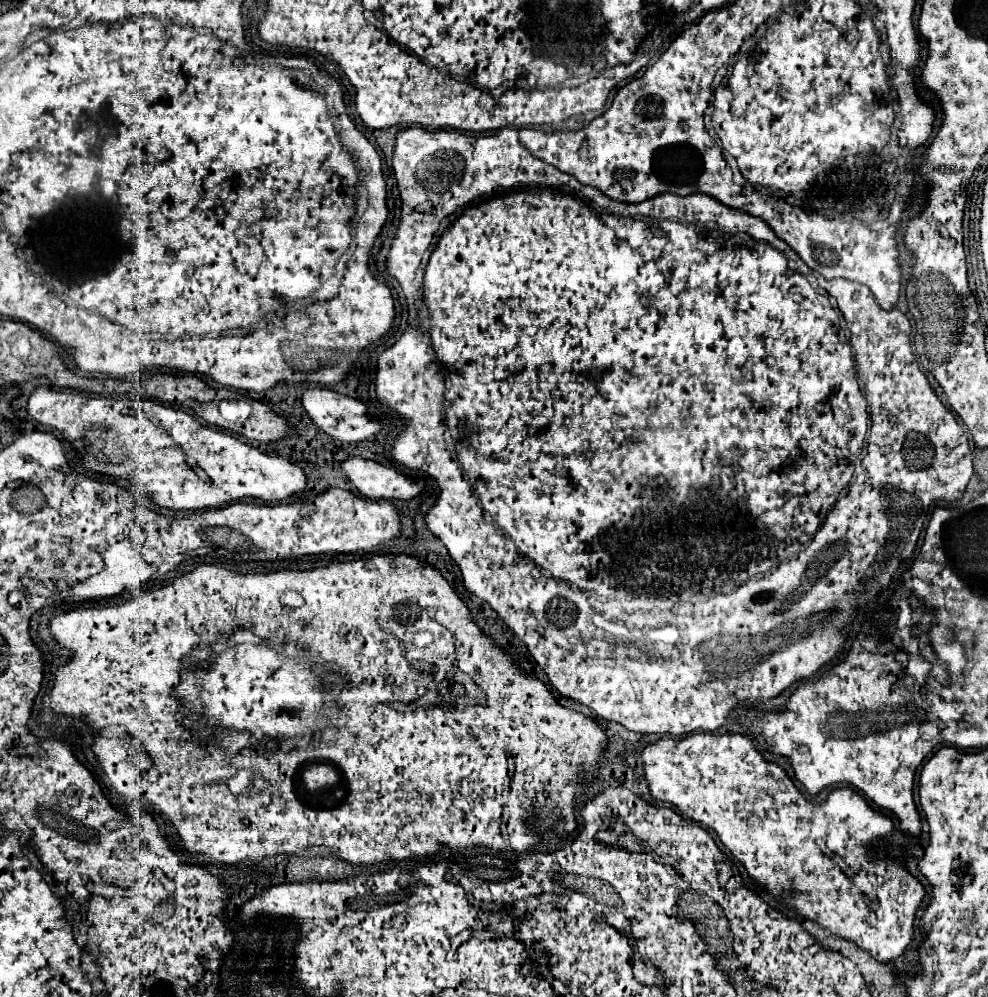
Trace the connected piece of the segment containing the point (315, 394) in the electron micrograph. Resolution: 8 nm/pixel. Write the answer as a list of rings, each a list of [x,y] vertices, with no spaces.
[[[306,389],[304,397],[302,397],[302,405],[318,429],[322,429],[324,433],[328,433],[330,437],[334,437],[342,443],[358,443],[358,441],[368,439],[370,435],[380,431],[380,423],[368,415],[368,409],[362,401],[358,401],[354,397],[340,395],[336,391]]]

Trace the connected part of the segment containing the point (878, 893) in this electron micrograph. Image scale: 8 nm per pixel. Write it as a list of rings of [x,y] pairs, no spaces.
[[[694,733],[694,735],[688,735],[688,737],[682,737],[682,739],[660,739],[648,747],[644,747],[642,751],[642,761],[644,761],[644,775],[646,775],[646,783],[648,783],[648,789],[652,793],[652,797],[660,803],[668,803],[670,807],[674,805],[678,809],[678,813],[686,815],[688,819],[692,819],[694,823],[702,825],[702,827],[708,827],[712,829],[718,839],[722,841],[722,845],[726,849],[730,849],[732,857],[736,861],[740,861],[744,865],[744,869],[748,871],[752,883],[756,885],[758,891],[764,891],[768,893],[772,899],[776,899],[776,903],[780,907],[784,907],[782,911],[786,911],[788,915],[792,913],[794,917],[802,917],[802,919],[808,919],[808,921],[814,921],[818,923],[822,929],[826,929],[828,933],[840,937],[840,939],[846,939],[846,941],[852,941],[856,943],[862,951],[866,951],[868,955],[872,955],[878,963],[886,965],[886,963],[892,963],[894,957],[904,957],[906,951],[908,951],[908,945],[912,943],[914,939],[914,919],[916,919],[916,911],[920,909],[924,897],[926,897],[926,889],[924,885],[902,865],[902,861],[898,859],[888,859],[888,857],[878,857],[878,853],[872,849],[874,843],[880,843],[884,839],[888,839],[892,833],[894,833],[894,823],[888,815],[880,813],[880,811],[874,811],[864,797],[860,797],[854,789],[850,787],[842,787],[842,789],[834,789],[826,795],[826,801],[822,803],[814,803],[814,801],[808,801],[800,791],[798,787],[792,783],[792,779],[788,777],[788,773],[776,765],[776,763],[770,763],[766,761],[760,751],[754,747],[752,739],[748,735],[740,735],[740,733],[732,733],[732,735],[714,735],[714,733]]]

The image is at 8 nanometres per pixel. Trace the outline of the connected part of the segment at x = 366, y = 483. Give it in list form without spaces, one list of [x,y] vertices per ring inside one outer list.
[[[350,457],[340,463],[340,469],[368,499],[412,499],[424,487],[414,477],[364,457]]]

